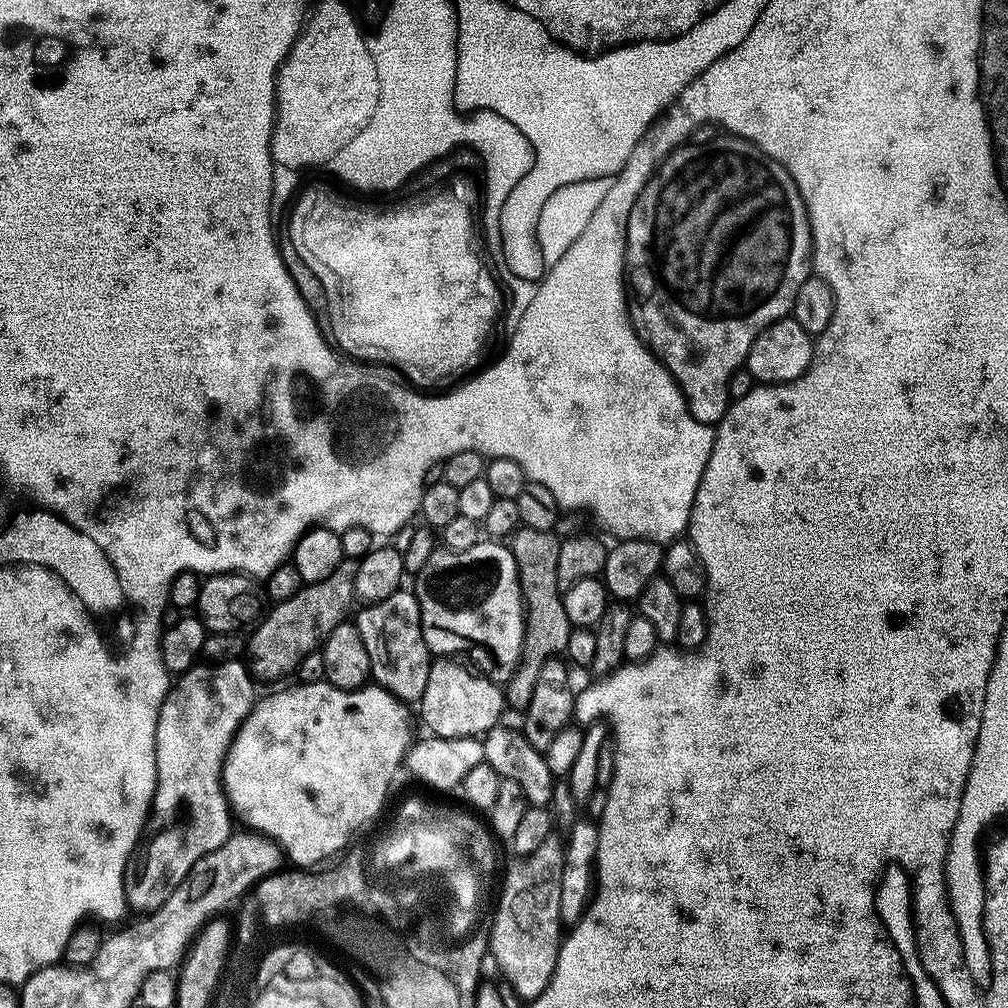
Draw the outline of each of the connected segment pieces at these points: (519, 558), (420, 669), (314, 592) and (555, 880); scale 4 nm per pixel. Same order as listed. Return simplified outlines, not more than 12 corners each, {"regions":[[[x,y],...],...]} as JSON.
{"regions":[[[555,531],[510,537],[524,596],[520,665],[509,709],[528,707],[542,666],[572,633],[558,586]],[[415,591],[354,617],[371,679],[419,702],[433,657]],[[344,559],[261,617],[261,681],[293,673],[343,623],[359,561]],[[564,844],[517,859],[498,892],[491,959],[525,1002],[562,943]]]}

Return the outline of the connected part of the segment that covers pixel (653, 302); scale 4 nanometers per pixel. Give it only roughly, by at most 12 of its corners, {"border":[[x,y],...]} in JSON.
{"border":[[681,146],[630,210],[636,333],[719,424],[812,268],[794,178]]}

